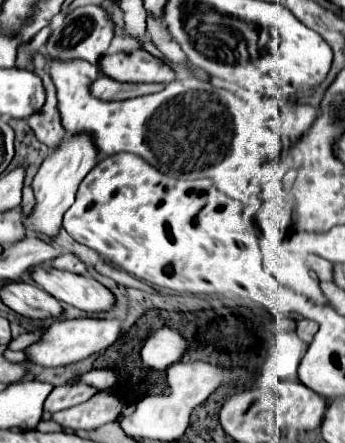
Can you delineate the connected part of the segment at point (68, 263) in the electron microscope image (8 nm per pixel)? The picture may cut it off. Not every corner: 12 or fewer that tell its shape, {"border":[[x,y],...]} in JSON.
{"border":[[73,253],[51,261],[55,269],[87,275],[87,265]]}

